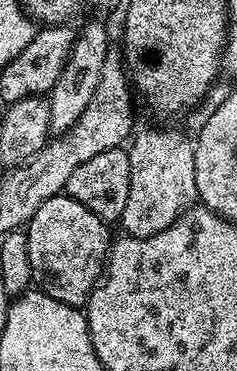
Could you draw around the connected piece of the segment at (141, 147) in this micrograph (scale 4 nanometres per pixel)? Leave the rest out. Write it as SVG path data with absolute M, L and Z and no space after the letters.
M145 130L141 133L138 131L132 137L131 145L127 150L130 164L129 197L119 222L126 235L148 238L171 226L188 207L198 201L194 143L175 130Z

